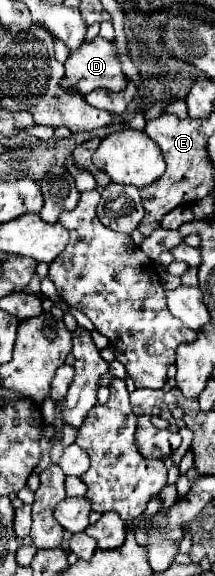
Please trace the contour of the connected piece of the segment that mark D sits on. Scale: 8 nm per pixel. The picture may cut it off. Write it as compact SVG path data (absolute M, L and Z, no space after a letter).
M97 35L93 41L85 41L77 51L71 51L69 59L65 61L65 89L77 89L83 95L95 91L97 87L105 87L107 91L123 91L127 87L129 79L121 69L121 61L117 59L117 45L115 41L107 41L101 35Z

